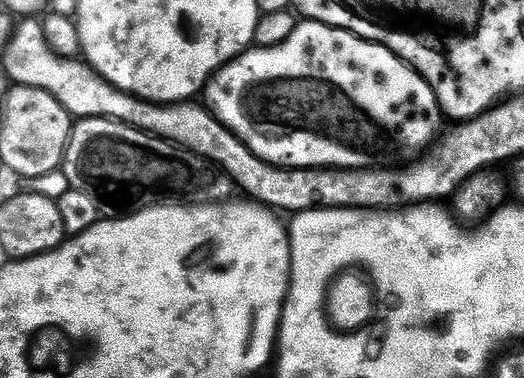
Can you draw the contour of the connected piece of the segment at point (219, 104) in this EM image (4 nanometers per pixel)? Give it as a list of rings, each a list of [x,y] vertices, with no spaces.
[[[303,21],[295,26],[291,36],[281,45],[248,49],[239,58],[234,59],[231,63],[226,63],[216,73],[214,79],[207,84],[206,95],[208,99],[206,102],[215,118],[224,127],[227,127],[248,150],[252,151],[257,158],[271,164],[272,167],[286,169],[334,169],[336,171],[366,171],[368,173],[374,173],[375,170],[391,171],[394,167],[403,169],[408,165],[418,163],[432,150],[433,144],[440,138],[441,132],[444,130],[443,123],[445,124],[443,108],[439,106],[433,89],[429,89],[427,82],[409,64],[396,57],[388,47],[383,47],[379,43],[371,43],[345,29],[337,29],[324,23],[312,23],[310,21]]]

